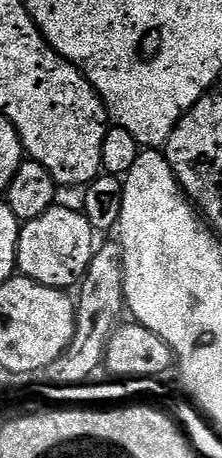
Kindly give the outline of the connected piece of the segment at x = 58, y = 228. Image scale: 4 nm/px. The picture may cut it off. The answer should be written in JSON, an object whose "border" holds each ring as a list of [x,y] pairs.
{"border":[[[57,204],[42,216],[23,223],[20,227],[16,264],[19,273],[43,286],[67,291],[83,280],[97,249],[97,235],[86,216],[79,209]]]}

